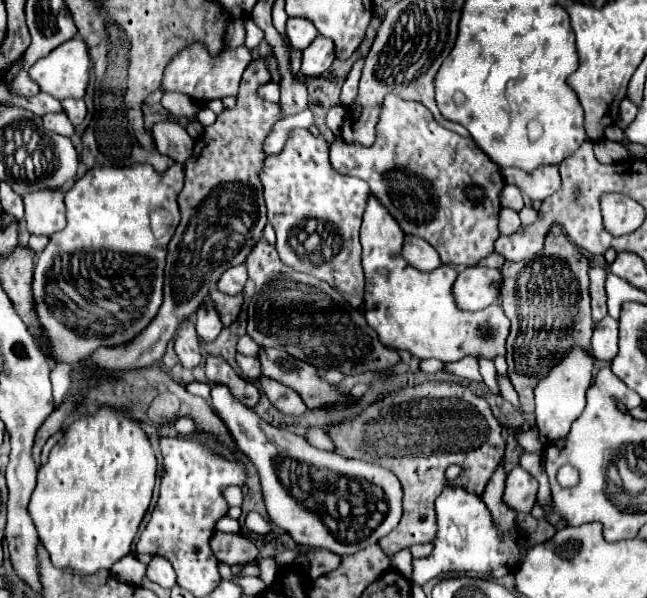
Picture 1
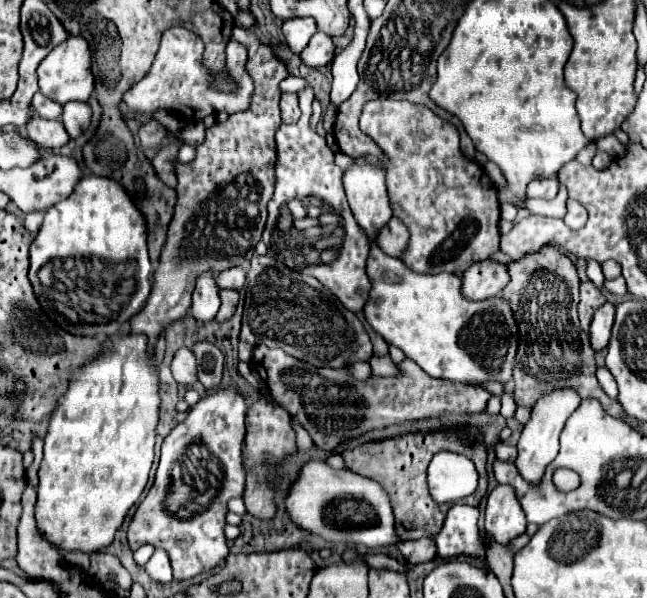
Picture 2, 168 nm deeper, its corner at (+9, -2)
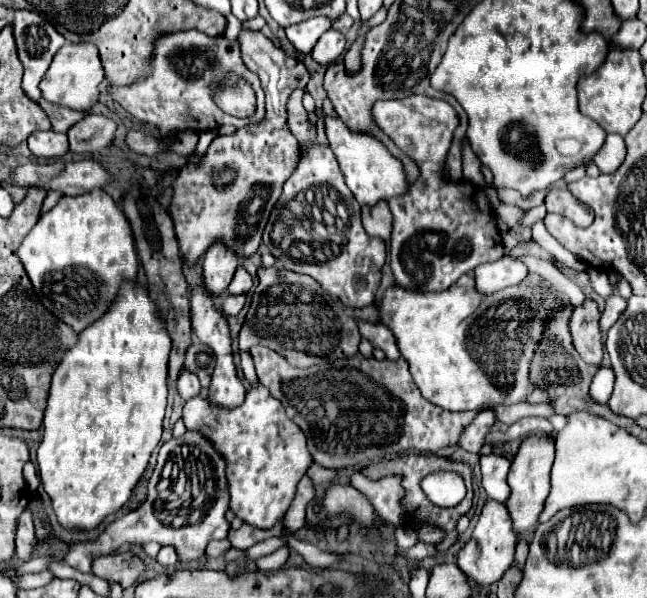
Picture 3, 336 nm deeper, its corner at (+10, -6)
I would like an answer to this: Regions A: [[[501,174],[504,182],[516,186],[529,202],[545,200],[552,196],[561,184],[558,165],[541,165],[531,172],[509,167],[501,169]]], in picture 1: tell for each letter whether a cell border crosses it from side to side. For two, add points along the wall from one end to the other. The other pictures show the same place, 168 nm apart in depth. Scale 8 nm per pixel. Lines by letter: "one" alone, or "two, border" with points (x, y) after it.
A: one

